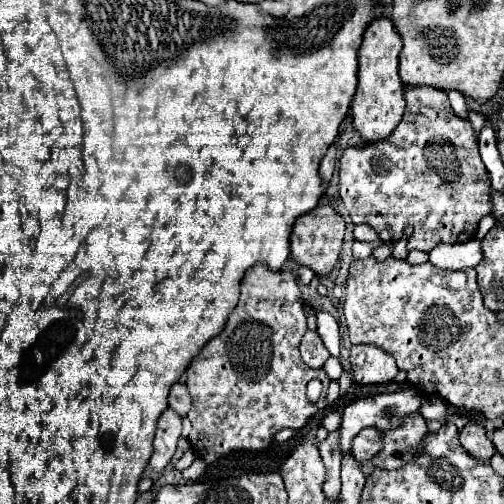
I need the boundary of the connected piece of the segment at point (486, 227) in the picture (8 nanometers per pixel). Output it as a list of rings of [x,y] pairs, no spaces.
[[[490,214],[483,217],[478,224],[478,231],[475,237],[482,240],[496,224],[497,220],[493,215]]]

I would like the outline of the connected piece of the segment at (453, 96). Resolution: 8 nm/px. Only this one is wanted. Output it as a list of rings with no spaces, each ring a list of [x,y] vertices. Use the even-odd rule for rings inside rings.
[[[448,91],[448,99],[450,99],[450,105],[452,105],[454,113],[462,119],[468,119],[468,105],[466,105],[464,97],[460,97],[458,91]]]

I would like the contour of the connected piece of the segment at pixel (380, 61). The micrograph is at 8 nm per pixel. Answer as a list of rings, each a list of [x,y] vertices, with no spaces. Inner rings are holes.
[[[378,17],[366,27],[362,45],[358,49],[358,89],[352,99],[352,123],[366,143],[384,139],[388,131],[394,131],[406,109],[404,83],[400,81],[398,75],[400,51],[402,51],[400,33],[396,31],[394,23],[388,17]]]

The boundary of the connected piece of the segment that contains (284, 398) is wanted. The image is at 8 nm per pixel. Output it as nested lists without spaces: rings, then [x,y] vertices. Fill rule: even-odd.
[[[254,265],[252,269],[248,269],[242,279],[238,307],[228,317],[224,331],[198,353],[198,357],[190,363],[186,371],[186,387],[192,395],[192,409],[188,411],[192,431],[188,441],[192,443],[194,453],[208,465],[236,449],[266,449],[272,443],[276,431],[284,427],[300,429],[314,413],[326,409],[330,379],[324,369],[308,369],[298,351],[298,345],[306,331],[306,309],[302,289],[296,281],[296,275],[288,271],[270,271],[264,265]],[[310,379],[320,379],[324,385],[322,395],[316,403],[310,403],[306,399],[306,383]]]

